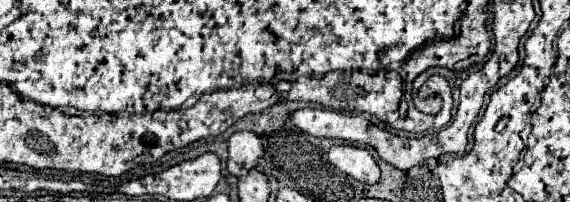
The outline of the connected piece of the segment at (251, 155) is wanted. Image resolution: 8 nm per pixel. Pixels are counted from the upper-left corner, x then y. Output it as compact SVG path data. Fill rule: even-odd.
M237 131L227 139L227 169L231 175L241 177L249 169L257 167L263 157L263 145L253 131Z

